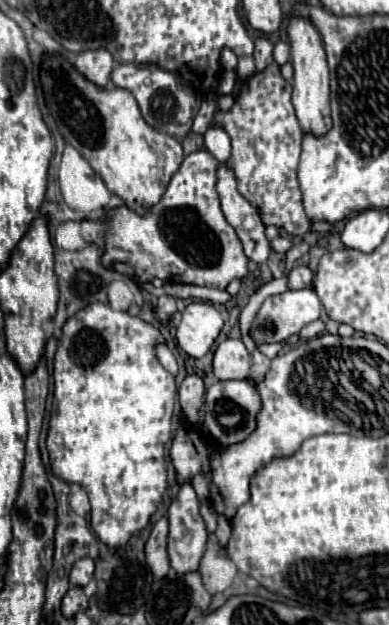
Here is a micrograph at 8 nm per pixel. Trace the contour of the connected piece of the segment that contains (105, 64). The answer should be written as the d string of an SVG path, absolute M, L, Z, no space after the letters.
M94 49L94 51L82 51L76 59L76 69L98 87L106 87L110 73L114 69L114 59L106 49Z

